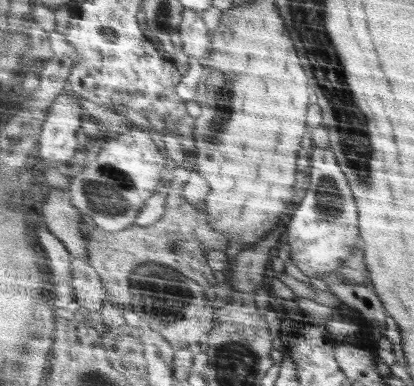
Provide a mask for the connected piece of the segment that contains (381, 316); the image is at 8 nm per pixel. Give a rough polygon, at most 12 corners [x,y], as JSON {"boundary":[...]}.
{"boundary":[[338,276],[323,280],[348,303],[386,333],[390,311],[373,285],[346,285]]}

